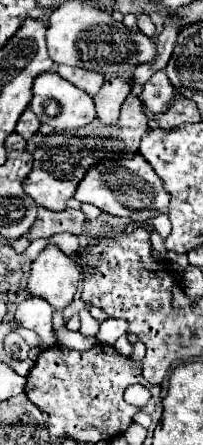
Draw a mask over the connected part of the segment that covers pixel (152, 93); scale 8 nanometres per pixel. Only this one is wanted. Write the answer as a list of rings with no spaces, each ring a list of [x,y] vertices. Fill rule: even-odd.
[[[157,71],[143,87],[139,99],[145,105],[145,109],[149,113],[161,113],[167,109],[167,105],[171,103],[173,95],[175,95],[175,87],[171,85],[171,81],[167,79],[165,71]]]

